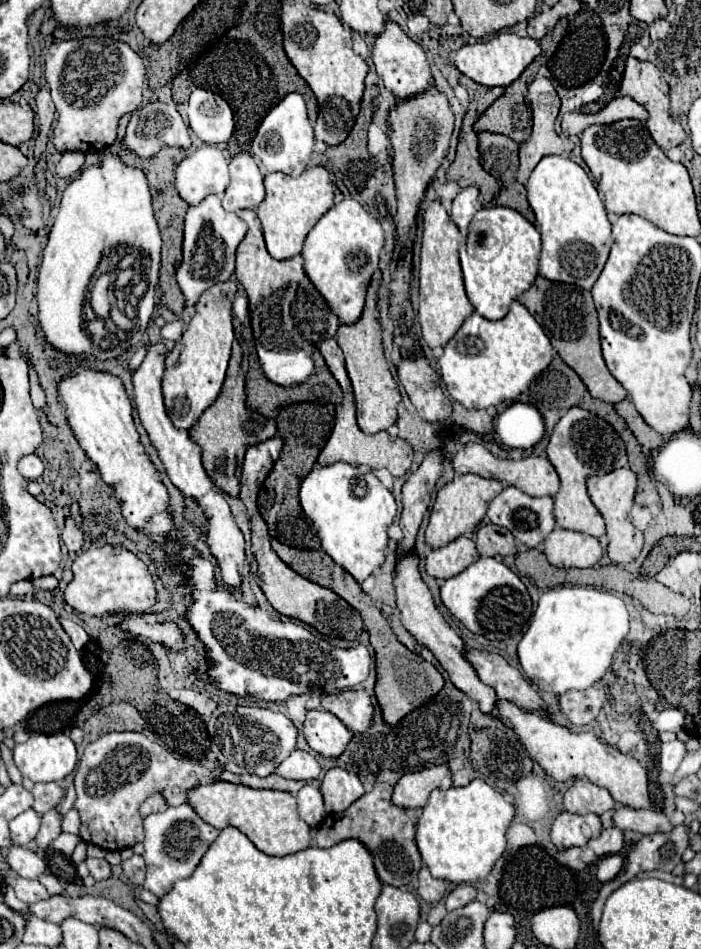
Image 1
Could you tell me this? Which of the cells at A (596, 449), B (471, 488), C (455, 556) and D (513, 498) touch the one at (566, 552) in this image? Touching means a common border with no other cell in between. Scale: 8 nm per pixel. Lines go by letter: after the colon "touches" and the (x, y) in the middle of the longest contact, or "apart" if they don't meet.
A: touches (579, 532)
B: apart
C: apart
D: touches (547, 535)

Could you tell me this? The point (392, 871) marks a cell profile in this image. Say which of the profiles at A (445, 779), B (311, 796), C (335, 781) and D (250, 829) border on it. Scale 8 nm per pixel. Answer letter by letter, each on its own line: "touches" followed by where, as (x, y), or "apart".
A: touches (396, 804)
B: touches (320, 822)
C: touches (348, 806)
D: touches (312, 836)

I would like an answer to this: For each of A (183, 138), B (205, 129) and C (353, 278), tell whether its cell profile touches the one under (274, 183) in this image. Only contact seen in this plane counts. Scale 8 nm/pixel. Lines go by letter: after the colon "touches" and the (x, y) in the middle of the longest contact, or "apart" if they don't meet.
A: apart
B: apart
C: touches (313, 226)

